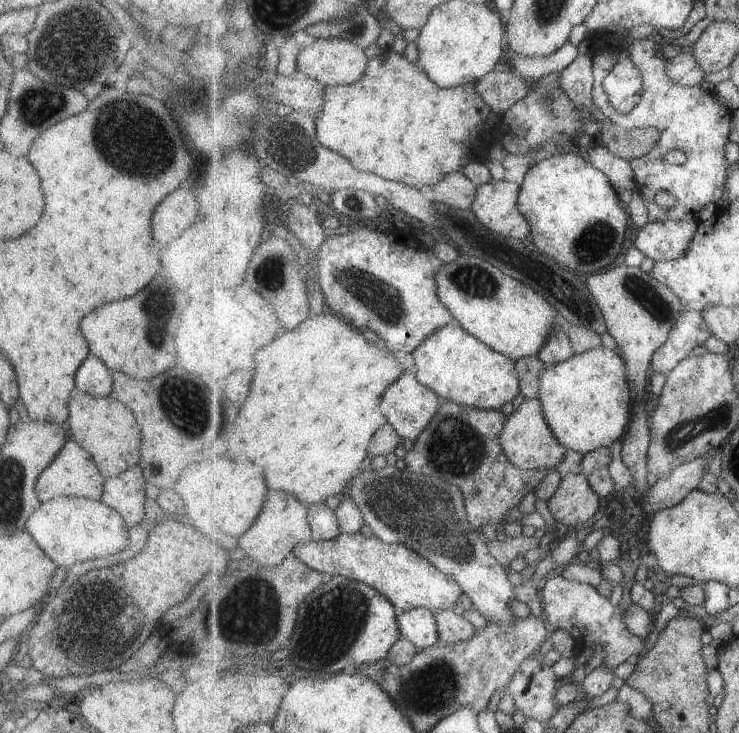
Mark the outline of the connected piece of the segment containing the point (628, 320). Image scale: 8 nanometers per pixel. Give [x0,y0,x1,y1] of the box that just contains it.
[589,264,683,495]

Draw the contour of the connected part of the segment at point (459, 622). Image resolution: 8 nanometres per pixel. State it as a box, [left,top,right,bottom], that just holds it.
[433,609,477,644]

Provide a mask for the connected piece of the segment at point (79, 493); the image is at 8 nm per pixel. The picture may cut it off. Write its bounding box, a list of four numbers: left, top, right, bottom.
[35,438,103,503]

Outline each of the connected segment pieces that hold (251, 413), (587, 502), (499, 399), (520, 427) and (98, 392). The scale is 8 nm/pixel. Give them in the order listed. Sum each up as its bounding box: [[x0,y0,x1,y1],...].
[[231,314,406,504],[547,473,599,529],[413,323,521,410],[501,397,568,469],[74,355,112,398]]

